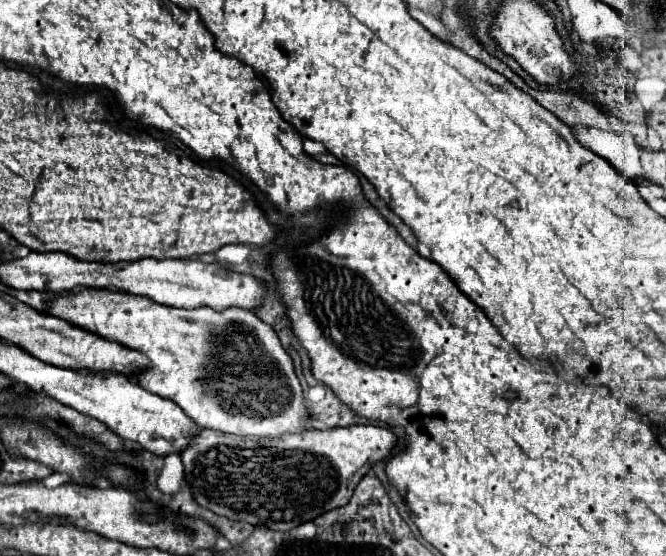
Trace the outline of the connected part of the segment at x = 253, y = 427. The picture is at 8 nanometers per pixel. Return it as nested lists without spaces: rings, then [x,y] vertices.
[[[94,288],[82,290],[72,296],[54,298],[48,304],[52,316],[60,316],[106,340],[146,354],[152,364],[148,370],[136,374],[134,380],[148,392],[176,402],[200,428],[248,438],[274,438],[288,432],[308,430],[310,412],[304,404],[302,386],[294,372],[294,362],[290,354],[282,348],[272,326],[264,324],[254,312],[230,308],[224,310],[224,314],[216,314],[206,306],[194,310],[180,310],[154,304],[152,300],[142,296]]]

